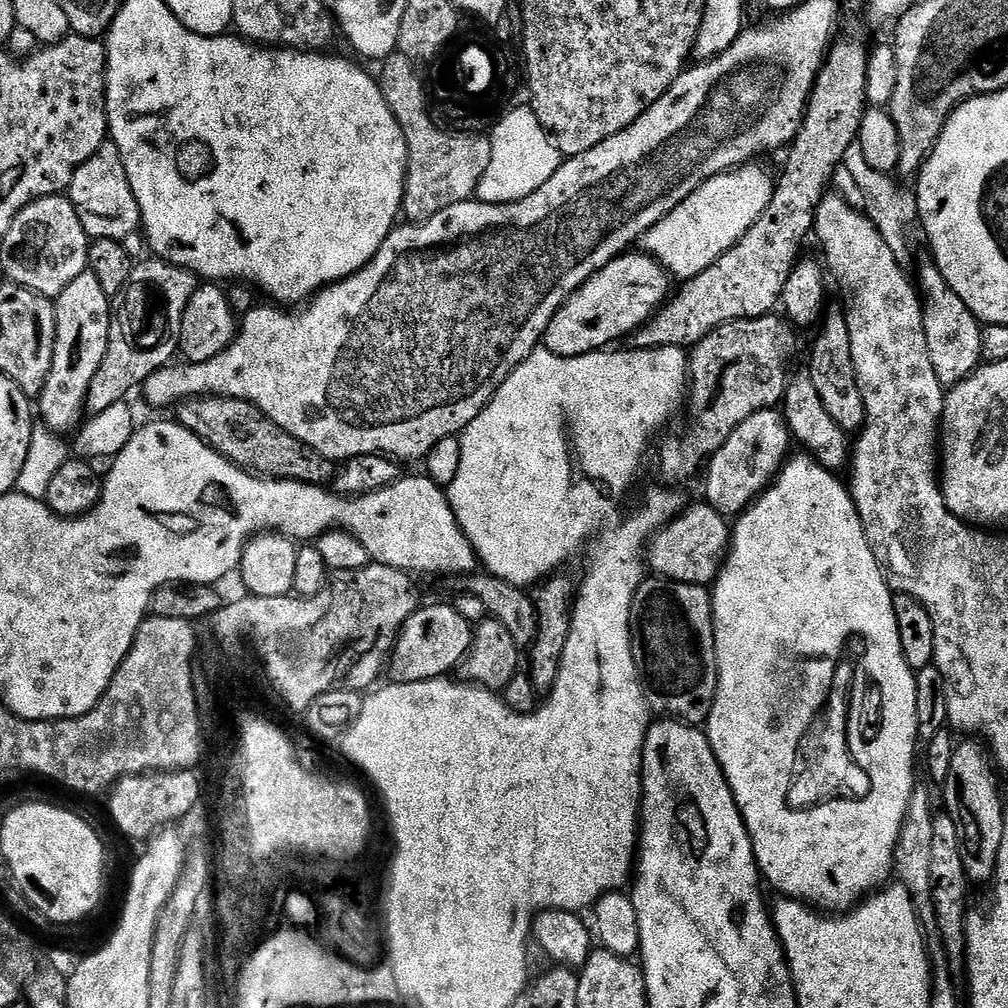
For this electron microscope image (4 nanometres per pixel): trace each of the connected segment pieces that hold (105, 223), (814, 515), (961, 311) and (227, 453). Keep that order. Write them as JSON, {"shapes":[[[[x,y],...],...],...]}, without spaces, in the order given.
{"shapes":[[[[106,142],[94,158],[78,166],[66,195],[76,207],[78,218],[92,240],[124,242],[127,236],[134,235],[141,227],[138,198],[134,198],[134,190],[130,190],[130,178],[116,144]]],[[[801,454],[797,460],[792,458],[785,463],[768,491],[751,508],[740,513],[735,521],[730,532],[728,559],[724,561],[724,567],[720,569],[711,589],[718,686],[706,721],[708,741],[726,774],[752,839],[752,849],[761,877],[767,883],[769,880],[780,891],[781,897],[799,900],[801,904],[828,914],[847,913],[869,894],[889,883],[894,872],[896,843],[904,815],[912,797],[912,789],[918,784],[915,772],[916,760],[918,764],[916,673],[902,654],[898,618],[894,618],[893,589],[886,579],[885,569],[868,545],[852,493],[840,478],[837,473],[822,467],[818,461]]],[[[925,258],[920,264],[918,291],[922,297],[923,329],[926,330],[927,349],[940,384],[956,387],[980,366],[983,361],[982,326],[969,307],[954,294],[950,282],[942,278],[935,260]]],[[[198,396],[179,405],[178,423],[203,438],[215,452],[253,474],[278,480],[301,480],[307,484],[328,486],[335,481],[337,461],[306,446],[294,434],[282,430],[256,404],[229,396]]]]}

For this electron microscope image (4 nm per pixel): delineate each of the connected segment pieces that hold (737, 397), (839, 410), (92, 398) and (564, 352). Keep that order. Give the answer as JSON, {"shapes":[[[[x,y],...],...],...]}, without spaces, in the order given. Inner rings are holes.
{"shapes":[[[[769,314],[757,320],[731,320],[694,345],[690,352],[692,421],[681,436],[668,436],[660,444],[660,476],[672,483],[669,485],[680,486],[676,484],[690,479],[699,468],[701,471],[706,461],[724,445],[730,434],[734,434],[734,430],[738,430],[738,426],[742,426],[742,422],[746,422],[746,418],[750,418],[750,414],[776,408],[783,401],[790,379],[788,363],[796,352],[796,336],[792,331],[793,325],[787,319]]],[[[829,307],[823,313],[820,333],[812,346],[812,369],[810,375],[830,418],[849,434],[859,433],[864,427],[866,406],[858,386],[858,374],[854,370],[854,354],[850,354],[850,330],[845,309]]],[[[159,258],[151,259],[133,267],[128,285],[112,300],[106,358],[102,358],[102,366],[98,366],[98,374],[94,374],[88,391],[86,408],[91,414],[102,414],[109,406],[127,401],[135,388],[137,391],[150,374],[173,363],[180,351],[182,318],[198,280],[186,268]]],[[[632,250],[623,256],[616,256],[602,270],[595,272],[550,318],[550,326],[544,331],[543,347],[555,356],[590,356],[607,349],[615,340],[631,337],[632,333],[639,332],[647,320],[651,320],[664,307],[673,291],[674,284],[670,273],[655,256],[645,254],[640,250]]]]}

